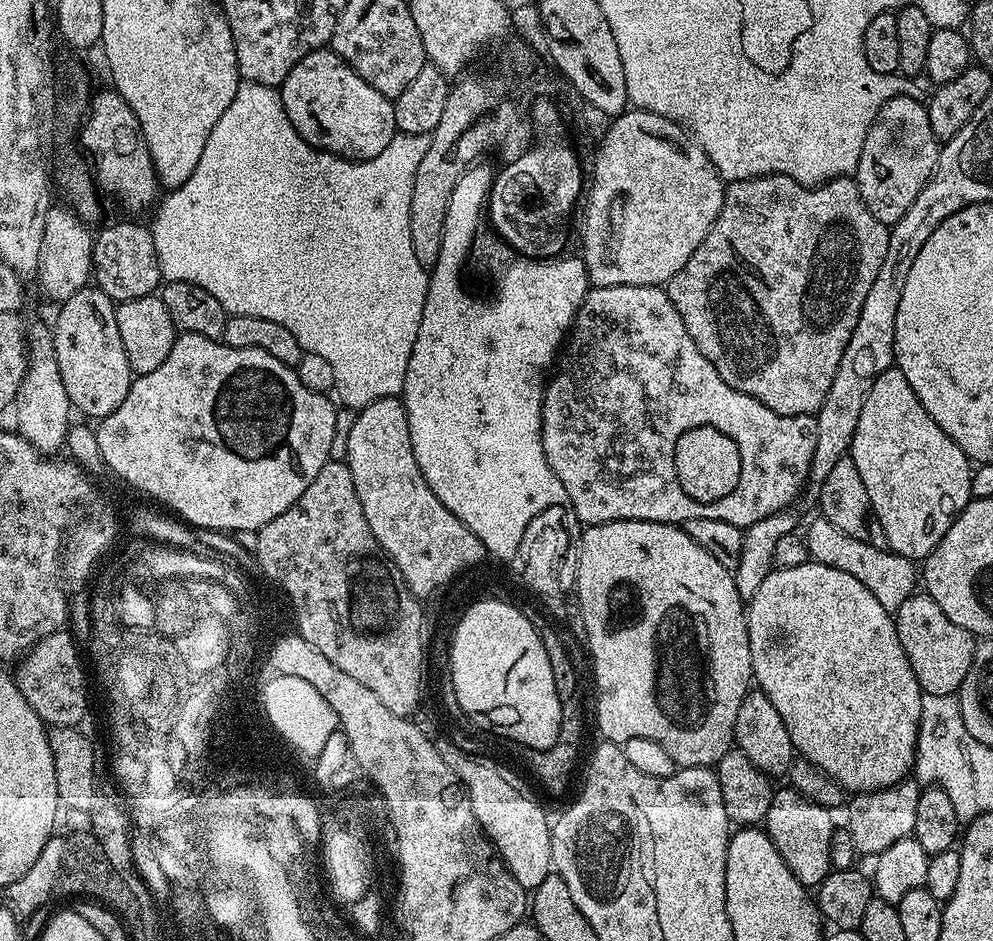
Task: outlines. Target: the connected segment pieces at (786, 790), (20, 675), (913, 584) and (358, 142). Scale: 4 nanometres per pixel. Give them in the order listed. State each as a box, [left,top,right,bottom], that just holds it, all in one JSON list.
[[762,786,833,889],[14,630,88,726],[803,518,918,614],[278,47,398,160]]

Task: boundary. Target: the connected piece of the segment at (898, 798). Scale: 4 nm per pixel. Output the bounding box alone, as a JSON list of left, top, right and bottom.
[846,778,921,858]

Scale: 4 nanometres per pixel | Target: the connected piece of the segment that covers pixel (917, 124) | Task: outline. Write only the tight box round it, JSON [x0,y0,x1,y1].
[854,96,941,225]

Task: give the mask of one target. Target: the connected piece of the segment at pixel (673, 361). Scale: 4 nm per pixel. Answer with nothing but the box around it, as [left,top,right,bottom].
[542,286,818,529]

